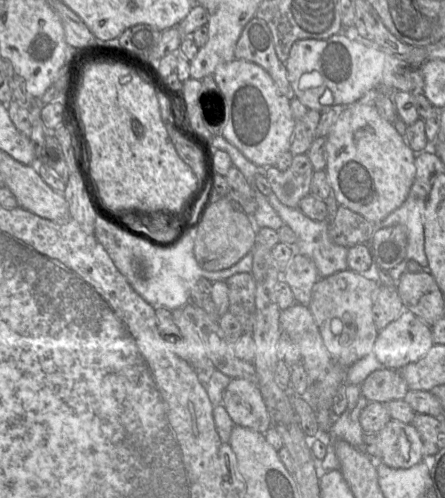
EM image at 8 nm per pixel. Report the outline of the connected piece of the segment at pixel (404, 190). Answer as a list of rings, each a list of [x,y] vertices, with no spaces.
[[[369,90],[361,99],[344,108],[326,136],[327,165],[325,168],[329,185],[339,206],[361,215],[367,221],[378,224],[402,205],[415,181],[416,153],[409,147],[394,125],[380,116],[374,101],[379,92]]]

